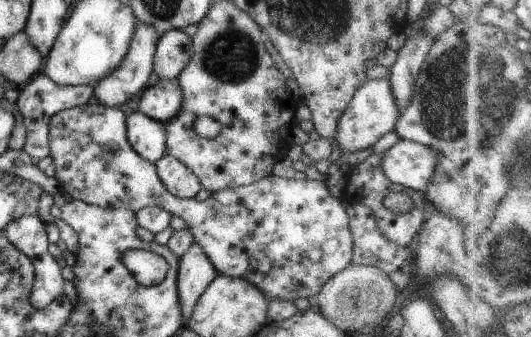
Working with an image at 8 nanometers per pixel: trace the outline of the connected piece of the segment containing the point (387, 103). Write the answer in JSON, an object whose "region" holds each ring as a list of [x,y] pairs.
{"region":[[[388,78],[367,80],[355,90],[351,101],[341,112],[333,138],[342,152],[361,151],[365,147],[371,147],[377,139],[388,131],[393,131],[395,120],[398,117],[398,109]]]}

